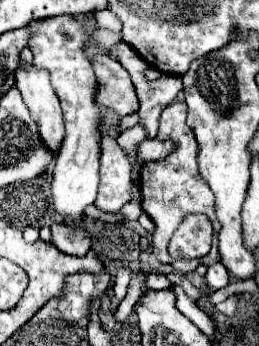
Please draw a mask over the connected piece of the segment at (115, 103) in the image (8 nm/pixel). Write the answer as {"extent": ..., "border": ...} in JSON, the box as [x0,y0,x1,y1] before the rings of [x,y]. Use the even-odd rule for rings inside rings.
{"extent":[92,54,138,116],"border":[[[96,54],[92,58],[94,74],[98,80],[96,102],[116,110],[120,116],[126,116],[138,110],[138,98],[130,80],[128,70],[112,60],[108,54]]]}

